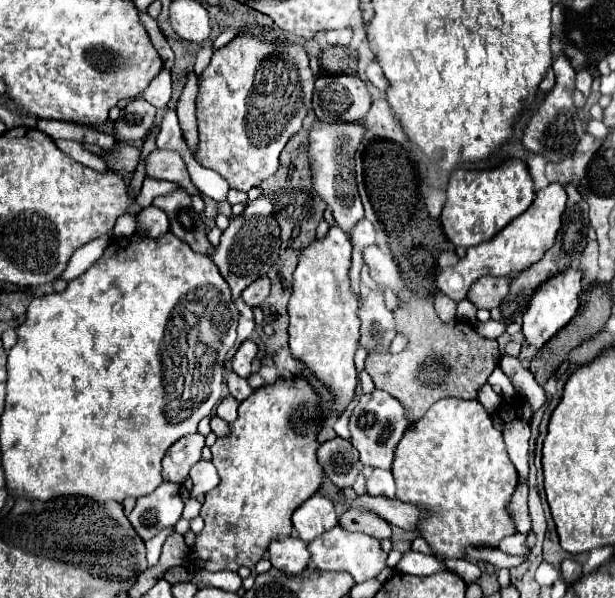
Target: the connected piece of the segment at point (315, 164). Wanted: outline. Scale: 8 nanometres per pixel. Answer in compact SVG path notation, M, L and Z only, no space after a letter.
M318 121L308 137L308 159L312 171L312 185L316 193L326 201L330 207L338 227L342 231L350 231L362 217L362 201L356 189L356 175L354 175L354 153L366 133L364 123L322 123Z

